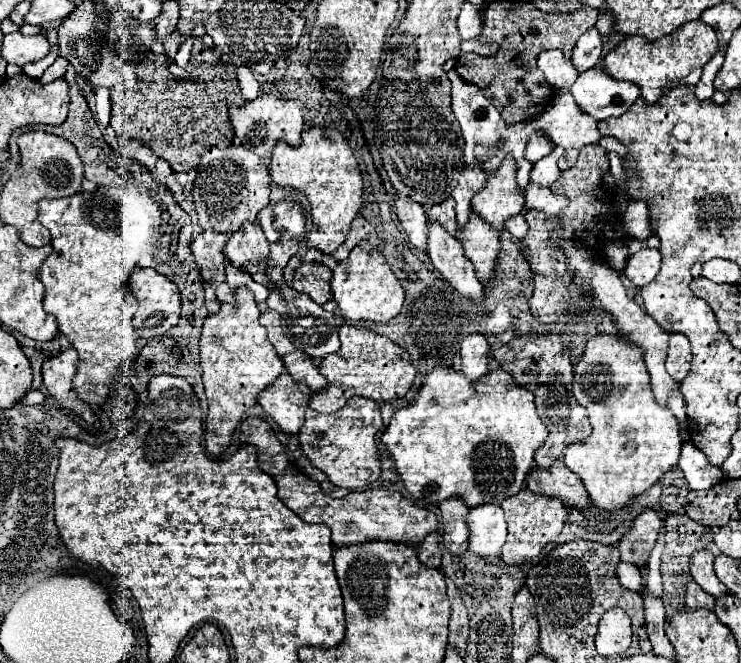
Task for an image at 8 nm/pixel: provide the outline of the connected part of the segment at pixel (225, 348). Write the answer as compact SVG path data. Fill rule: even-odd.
M235 289L235 299L237 305L221 305L217 313L207 315L199 341L203 385L209 401L205 421L205 449L217 457L223 455L223 451L229 447L235 427L257 403L257 395L283 371L281 357L267 339L267 331L259 325L259 307L251 289Z

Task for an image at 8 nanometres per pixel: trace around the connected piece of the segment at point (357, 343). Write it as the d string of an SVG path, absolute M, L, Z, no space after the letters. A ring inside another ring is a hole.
M341 325L339 339L341 339L339 351L323 357L319 363L319 373L323 373L329 385L327 389L311 397L309 407L321 413L335 413L353 395L367 397L375 403L387 403L397 397L403 397L411 389L415 379L415 367L411 365L411 357L389 337L381 337L371 329Z

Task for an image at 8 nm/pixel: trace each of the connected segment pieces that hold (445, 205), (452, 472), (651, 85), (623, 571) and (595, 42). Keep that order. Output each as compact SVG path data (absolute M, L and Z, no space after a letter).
M447 197L443 203L433 205L429 211L429 219L437 221L441 227L445 227L451 235L457 233L457 221L455 221L455 201Z
M439 367L435 369L433 373L429 373L421 385L421 389L417 391L415 399L411 405L399 409L393 413L381 441L383 445L387 447L387 451L391 453L391 457L395 459L397 463L397 471L407 487L407 491L417 499L417 501L423 501L423 503L441 503L443 499L451 497L451 495L459 495L469 507L475 507L475 505L481 505L481 503L501 503L505 497L511 497L515 493L519 493L519 489L523 487L523 481L527 477L527 473L531 471L531 467L535 465L535 451L543 445L543 441L547 439L547 429L543 425L543 421L539 419L537 415L537 409L535 409L535 403L533 403L533 393L521 385L515 383L515 379L511 377L511 373L503 371L503 369L495 369L495 373L487 373L485 377L481 377L479 381L467 381L467 377L461 373L461 371L455 371L455 369L445 369L445 367Z
M691 21L655 41L649 41L639 35L627 37L623 43L617 45L617 49L613 49L605 57L605 73L621 81L633 81L635 85L641 87L641 95L645 97L645 101L653 103L675 85L689 83L695 85L701 79L703 65L707 65L707 61L715 53L717 53L715 29L705 25L703 21Z
M619 561L619 565L615 567L615 575L619 577L619 583L621 583L625 589L631 589L631 591L639 591L639 587L641 587L641 583L643 583L641 571L635 569L635 565L631 565L631 563Z
M591 27L589 31L585 31L575 49L573 49L573 65L579 73L595 67L599 63L599 57L601 57L601 51L603 51L603 43L601 43L601 37L599 37L599 31L595 27Z

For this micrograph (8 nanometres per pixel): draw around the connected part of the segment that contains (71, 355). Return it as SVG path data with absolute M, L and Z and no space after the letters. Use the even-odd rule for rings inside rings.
M67 347L65 351L61 351L55 357L49 357L43 363L43 385L47 387L47 391L69 411L81 415L85 421L93 419L93 411L87 403L83 403L77 393L73 391L73 375L75 375L75 363L77 363L77 351L75 347Z

